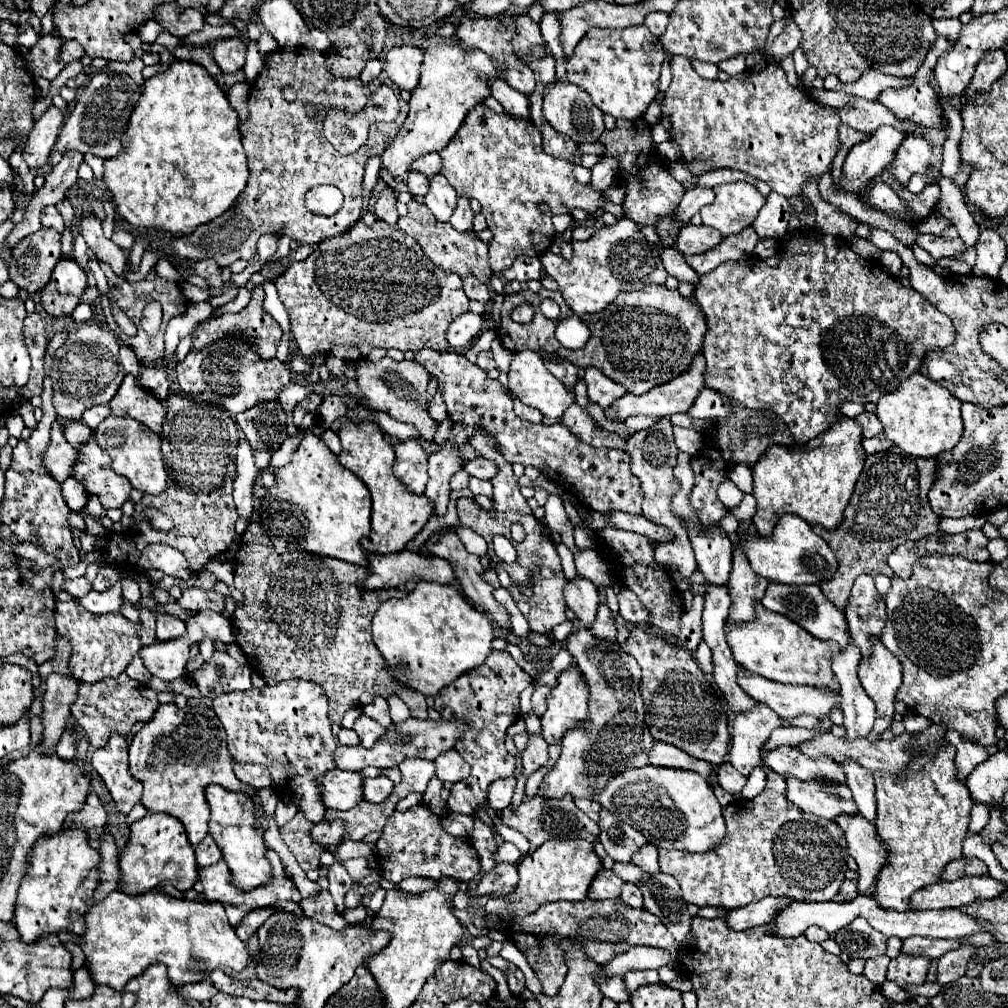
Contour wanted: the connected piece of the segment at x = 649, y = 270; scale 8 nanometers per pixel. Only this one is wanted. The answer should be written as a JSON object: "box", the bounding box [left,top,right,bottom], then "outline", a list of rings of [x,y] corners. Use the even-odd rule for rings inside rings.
{"box":[541,219,669,315],"outline":[[[619,219],[617,225],[601,227],[587,241],[571,241],[573,257],[563,259],[547,251],[541,257],[543,269],[559,283],[559,291],[565,303],[575,315],[599,313],[605,309],[619,291],[637,291],[647,283],[665,283],[669,277],[661,259],[655,255],[655,247],[645,239],[645,235],[629,219]]]}

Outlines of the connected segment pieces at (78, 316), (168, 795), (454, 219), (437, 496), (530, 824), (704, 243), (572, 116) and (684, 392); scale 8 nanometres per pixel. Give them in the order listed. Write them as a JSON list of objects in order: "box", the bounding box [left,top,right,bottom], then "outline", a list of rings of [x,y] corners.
[{"box":[73,303,93,323],"outline":[[[79,303],[79,307],[73,311],[73,319],[75,319],[77,323],[89,321],[91,317],[93,317],[93,307],[91,307],[89,303]]]},{"box":[129,697,257,847],"outline":[[[197,697],[187,699],[187,705],[183,709],[179,709],[175,703],[159,705],[153,719],[143,725],[143,729],[133,737],[129,745],[129,767],[131,773],[143,781],[141,803],[149,811],[161,811],[177,817],[183,823],[193,847],[207,835],[207,785],[215,783],[229,791],[247,793],[253,801],[257,799],[257,789],[249,783],[243,783],[233,773],[225,731],[215,711]]]},{"box":[449,197,473,231],"outline":[[[457,197],[457,207],[455,213],[451,215],[449,223],[459,229],[459,231],[471,231],[471,223],[473,223],[473,211],[469,207],[469,199],[467,197]]]},{"box":[425,423,467,515],"outline":[[[453,423],[449,439],[445,439],[437,451],[429,455],[429,483],[425,495],[433,501],[435,513],[443,515],[449,503],[449,479],[453,473],[463,469],[465,459],[459,455],[459,447],[467,443],[467,427],[463,423]]]},{"box":[497,795,599,849],"outline":[[[523,795],[521,805],[517,805],[517,807],[509,805],[505,809],[497,811],[497,813],[499,813],[499,819],[507,827],[511,827],[511,829],[515,829],[515,831],[519,831],[519,833],[523,833],[527,837],[527,841],[531,843],[531,849],[537,849],[545,841],[555,839],[555,837],[559,837],[559,839],[589,839],[589,841],[593,841],[599,835],[597,823],[591,821],[583,811],[579,811],[575,807],[571,795],[565,795],[561,799],[549,799],[549,797],[541,797],[541,795],[535,795],[535,797]]]},{"box":[675,223,721,255],"outline":[[[689,223],[687,227],[683,227],[677,235],[677,241],[675,241],[675,247],[685,253],[685,255],[699,255],[699,253],[705,253],[709,251],[711,247],[719,245],[721,243],[721,235],[719,231],[715,231],[713,227],[707,227],[707,225],[693,225]]]},{"box":[543,79,605,143],"outline":[[[555,79],[551,85],[543,89],[543,115],[551,123],[551,127],[555,127],[559,133],[569,135],[571,139],[575,139],[575,143],[583,143],[583,141],[593,143],[605,129],[603,113],[599,111],[599,107],[593,105],[587,91],[583,87],[577,87],[561,79]]]},{"box":[607,353,705,423],"outline":[[[699,353],[695,357],[695,367],[691,367],[691,371],[687,371],[687,375],[679,375],[679,379],[673,379],[671,383],[665,383],[663,387],[653,387],[651,391],[647,391],[643,395],[625,393],[621,399],[617,399],[607,409],[607,413],[611,415],[611,421],[615,421],[615,423],[623,423],[627,417],[633,417],[633,415],[667,417],[667,415],[675,415],[675,413],[685,413],[695,403],[699,391],[705,387],[703,385],[703,373],[705,373],[705,359],[703,359],[703,353]]]}]

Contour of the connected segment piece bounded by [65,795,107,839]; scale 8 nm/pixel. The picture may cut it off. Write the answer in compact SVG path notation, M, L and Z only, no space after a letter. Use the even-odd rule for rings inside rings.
M89 795L83 809L73 813L67 823L67 827L83 827L87 829L91 839L101 839L107 827L107 813L101 805L101 801L97 799L97 795Z

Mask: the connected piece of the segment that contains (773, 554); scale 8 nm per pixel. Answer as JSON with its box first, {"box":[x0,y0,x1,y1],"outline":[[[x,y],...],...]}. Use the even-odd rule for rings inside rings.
{"box":[743,513,839,585],"outline":[[[789,513],[779,517],[777,527],[773,529],[771,537],[763,539],[759,535],[757,537],[747,535],[747,539],[743,539],[743,551],[753,571],[757,571],[769,581],[777,581],[785,585],[803,585],[803,583],[821,585],[823,581],[831,579],[839,567],[827,543],[817,533],[813,533],[813,529],[801,517],[795,517]]]}

